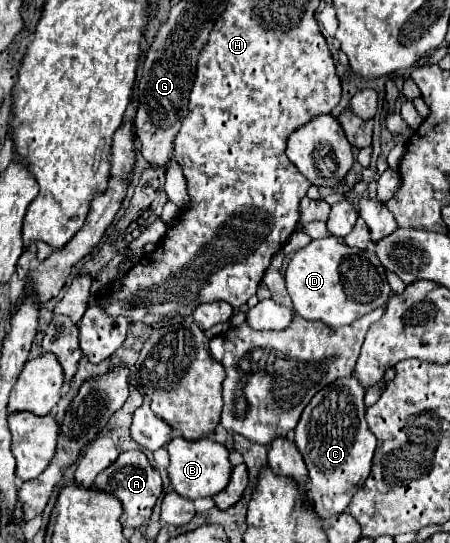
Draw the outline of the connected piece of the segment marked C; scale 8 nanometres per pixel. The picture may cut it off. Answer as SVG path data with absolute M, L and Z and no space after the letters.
M352 375L336 379L320 389L302 411L302 417L296 425L296 447L306 461L310 495L320 519L346 511L354 489L362 487L362 481L366 481L370 475L376 437L370 433L364 413L364 387Z

